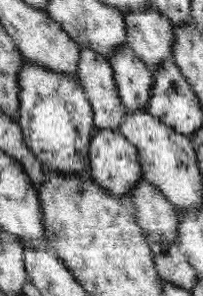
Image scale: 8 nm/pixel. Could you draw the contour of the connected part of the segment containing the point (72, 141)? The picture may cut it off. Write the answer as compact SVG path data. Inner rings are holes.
M24 60L18 72L20 87L20 119L25 144L37 157L44 170L58 174L75 174L90 177L89 153L95 126L86 91L79 78L62 72L54 72L38 64Z

